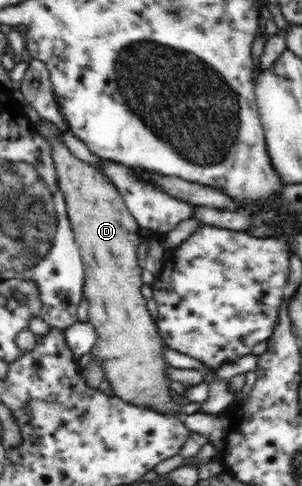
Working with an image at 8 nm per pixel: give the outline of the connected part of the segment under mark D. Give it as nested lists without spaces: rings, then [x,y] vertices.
[[[39,119],[36,122],[37,132],[51,145],[52,159],[55,165],[57,184],[64,194],[68,218],[74,232],[74,239],[79,245],[80,255],[84,264],[85,282],[83,294],[89,303],[88,321],[97,331],[97,343],[91,348],[93,361],[103,365],[105,380],[111,384],[109,391],[113,395],[135,405],[143,405],[163,415],[182,416],[180,406],[175,403],[169,392],[169,380],[164,373],[169,365],[162,357],[164,347],[158,333],[155,320],[147,311],[146,299],[141,295],[142,276],[144,274],[138,261],[137,245],[141,242],[139,224],[130,213],[118,188],[105,179],[101,170],[75,157],[71,149],[63,143],[64,132],[51,121]]]

